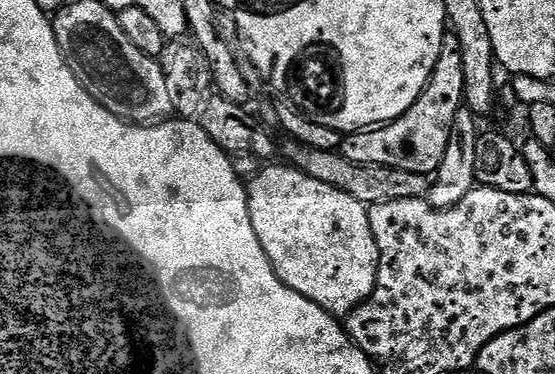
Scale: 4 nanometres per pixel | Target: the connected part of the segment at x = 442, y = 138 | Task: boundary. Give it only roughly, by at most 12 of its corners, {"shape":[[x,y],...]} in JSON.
{"shape":[[459,38],[398,120],[348,133],[347,162],[436,173],[464,104]]}

